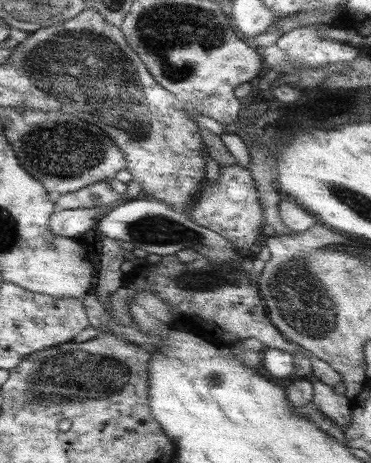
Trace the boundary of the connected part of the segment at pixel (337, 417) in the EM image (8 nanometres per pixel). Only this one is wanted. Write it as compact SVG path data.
M322 381L312 384L312 403L317 410L320 410L335 426L339 426L341 431L347 431L352 421L352 406L350 399L345 395L338 395L333 391L331 385Z

